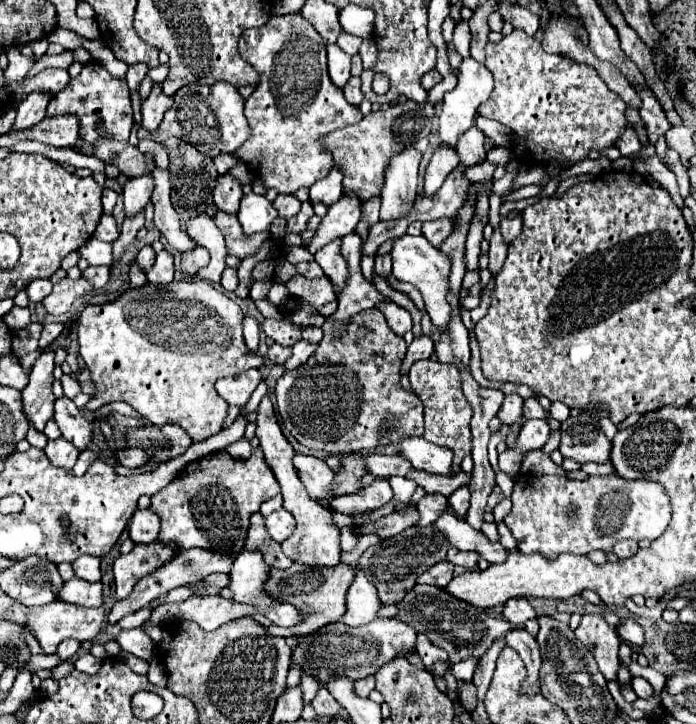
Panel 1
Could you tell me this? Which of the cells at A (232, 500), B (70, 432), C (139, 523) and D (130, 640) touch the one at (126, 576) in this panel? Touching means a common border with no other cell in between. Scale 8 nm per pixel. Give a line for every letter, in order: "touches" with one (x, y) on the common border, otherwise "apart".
A: touches (166, 545)
B: apart
C: touches (148, 543)
D: apart

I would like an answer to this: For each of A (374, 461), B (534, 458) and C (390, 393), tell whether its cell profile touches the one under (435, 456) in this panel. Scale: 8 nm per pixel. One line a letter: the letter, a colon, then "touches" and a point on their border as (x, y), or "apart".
A: touches (406, 459)
B: apart
C: touches (409, 435)

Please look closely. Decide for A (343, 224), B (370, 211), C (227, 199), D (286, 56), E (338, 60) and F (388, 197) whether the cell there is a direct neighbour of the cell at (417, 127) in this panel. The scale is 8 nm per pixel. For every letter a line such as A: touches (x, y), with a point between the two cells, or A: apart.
A: touches (355, 196)
B: touches (370, 199)
C: apart
D: touches (334, 129)
E: apart
F: touches (388, 165)

